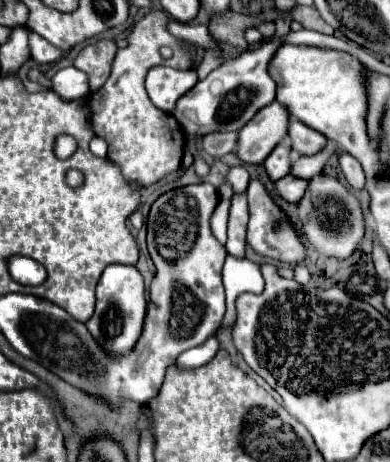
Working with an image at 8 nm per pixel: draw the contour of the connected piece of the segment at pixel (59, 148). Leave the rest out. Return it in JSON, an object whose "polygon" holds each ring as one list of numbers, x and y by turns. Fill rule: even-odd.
{"polygon":[[61,135,54,145,54,153,59,159,69,158,77,149,75,140,68,135]]}

